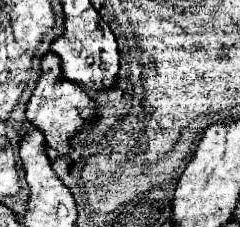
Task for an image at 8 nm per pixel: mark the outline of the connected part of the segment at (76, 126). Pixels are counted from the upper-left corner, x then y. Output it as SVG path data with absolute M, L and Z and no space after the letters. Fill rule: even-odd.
M49 52L41 58L41 68L43 68L43 74L27 104L27 120L37 130L43 132L49 148L53 148L57 152L55 156L59 158L69 154L73 136L81 132L85 126L91 126L99 116L99 112L97 112L97 104L87 96L83 88L77 88L77 84L71 84L61 76L61 60L55 52Z

